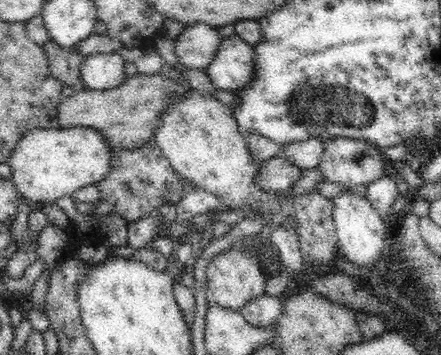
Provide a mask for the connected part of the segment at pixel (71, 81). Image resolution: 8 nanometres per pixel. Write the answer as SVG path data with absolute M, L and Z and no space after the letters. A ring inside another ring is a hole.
M51 41L44 43L46 56L49 62L50 75L73 87L73 91L85 90L86 85L80 79L80 69L84 58L77 50L65 49Z

